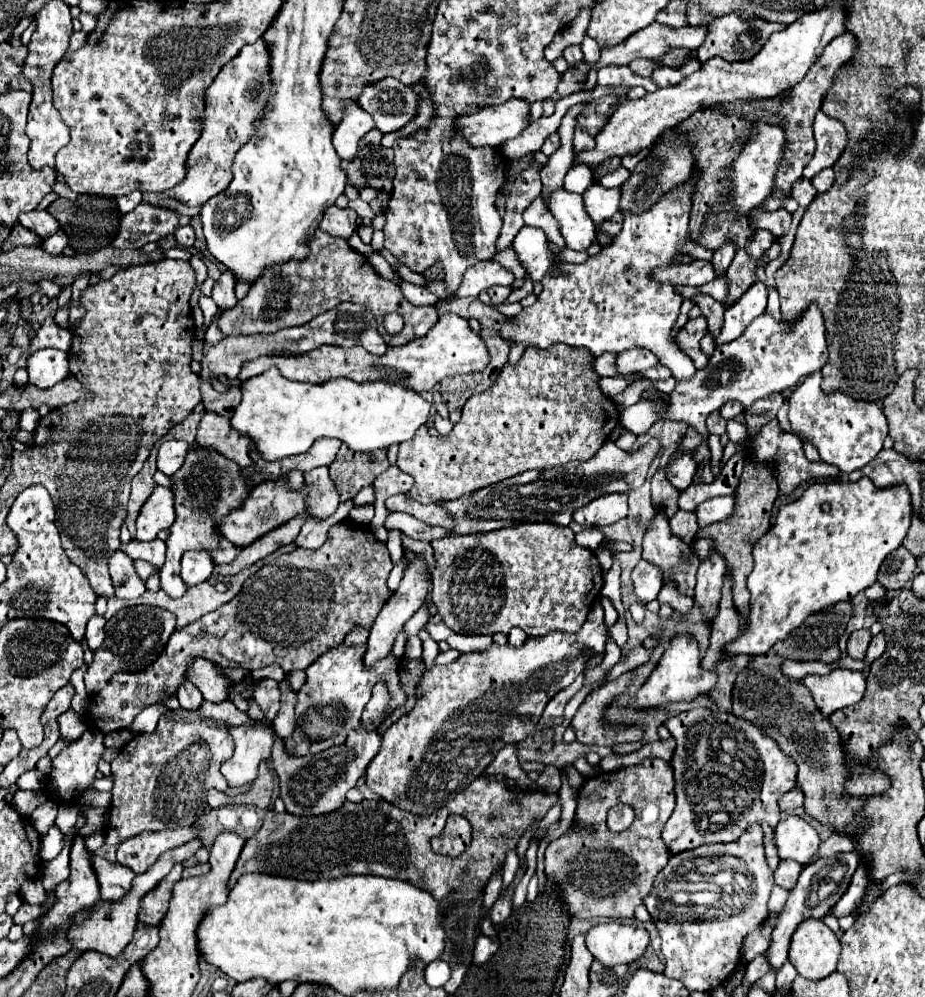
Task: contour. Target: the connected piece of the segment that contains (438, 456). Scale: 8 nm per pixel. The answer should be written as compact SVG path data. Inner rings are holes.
M561 343L549 349L525 349L517 365L505 365L491 389L487 389L485 393L477 393L465 403L461 421L449 435L433 437L427 433L427 427L421 427L417 429L415 439L399 445L397 465L415 479L415 485L411 487L407 497L423 505L437 503L441 499L459 499L467 493L479 491L487 485L509 479L529 469L545 471L569 461L591 459L609 439L619 421L615 401L605 397L599 387L601 377L593 373L593 361L595 357L587 349L573 349L571 345Z

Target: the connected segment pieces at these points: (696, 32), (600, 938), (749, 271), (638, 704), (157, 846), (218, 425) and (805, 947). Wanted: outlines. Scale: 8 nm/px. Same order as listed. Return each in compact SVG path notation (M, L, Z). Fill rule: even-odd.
M653 23L645 29L641 29L641 33L633 33L633 37L625 39L623 43L615 45L615 47L605 47L601 49L601 57L595 63L595 69L601 69L605 65L629 65L635 57L643 57L643 59L653 59L659 61L661 57L665 57L665 53L669 53L669 49L689 49L689 51L697 51L701 47L701 43L705 41L705 33L707 33L707 25L685 25L685 27L677 27L677 29L669 29L667 25L661 23Z
M599 923L587 931L587 949L607 967L633 963L645 953L649 933L625 923Z
M759 229L757 237L753 237L753 241L749 241L749 245L745 245L745 249L739 249L733 263L727 269L727 277L729 277L729 303L735 303L747 289L749 285L755 283L755 261L771 247L773 243L773 233L769 233L767 229Z
M675 635L669 641L669 647L665 649L663 657L655 665L653 673L647 677L643 687L631 697L633 711L653 709L669 703L691 703L699 695L707 695L709 691L713 691L715 685L717 685L717 671L705 671L701 667L701 651L697 641L693 641L687 635Z
M191 825L185 829L165 829L165 831L149 831L139 837L131 837L121 843L117 849L117 863L133 869L135 873L145 873L161 853L175 849L199 835L199 825Z
M207 411L199 423L197 443L203 447L215 447L219 453L233 459L239 467L253 467L253 459L249 457L247 449L251 441L229 425L229 417Z
M821 919L803 921L793 933L789 961L799 975L811 981L821 981L835 973L841 953L841 943Z

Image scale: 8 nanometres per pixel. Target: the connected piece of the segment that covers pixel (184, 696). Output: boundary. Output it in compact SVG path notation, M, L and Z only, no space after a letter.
M185 679L185 681L179 685L179 689L177 689L177 699L179 699L179 703L181 703L183 709L199 709L201 703L203 703L201 691L199 691L189 679Z

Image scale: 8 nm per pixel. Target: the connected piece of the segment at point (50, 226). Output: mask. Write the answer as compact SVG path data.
M29 211L29 213L21 213L19 223L31 231L35 231L41 239L53 235L59 231L59 221L47 211Z

